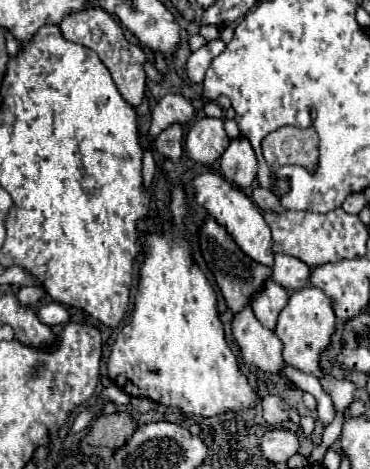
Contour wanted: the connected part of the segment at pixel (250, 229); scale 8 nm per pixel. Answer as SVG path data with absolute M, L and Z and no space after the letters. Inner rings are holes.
M207 171L197 175L195 179L191 179L191 189L195 195L195 201L207 209L207 213L221 225L227 229L227 233L233 237L233 241L241 247L241 251L245 255L249 255L253 261L271 267L273 265L273 251L271 251L271 231L269 225L265 223L261 211L253 205L253 201L239 189L235 189L233 185L229 185L229 181L225 181L219 173L215 171Z

